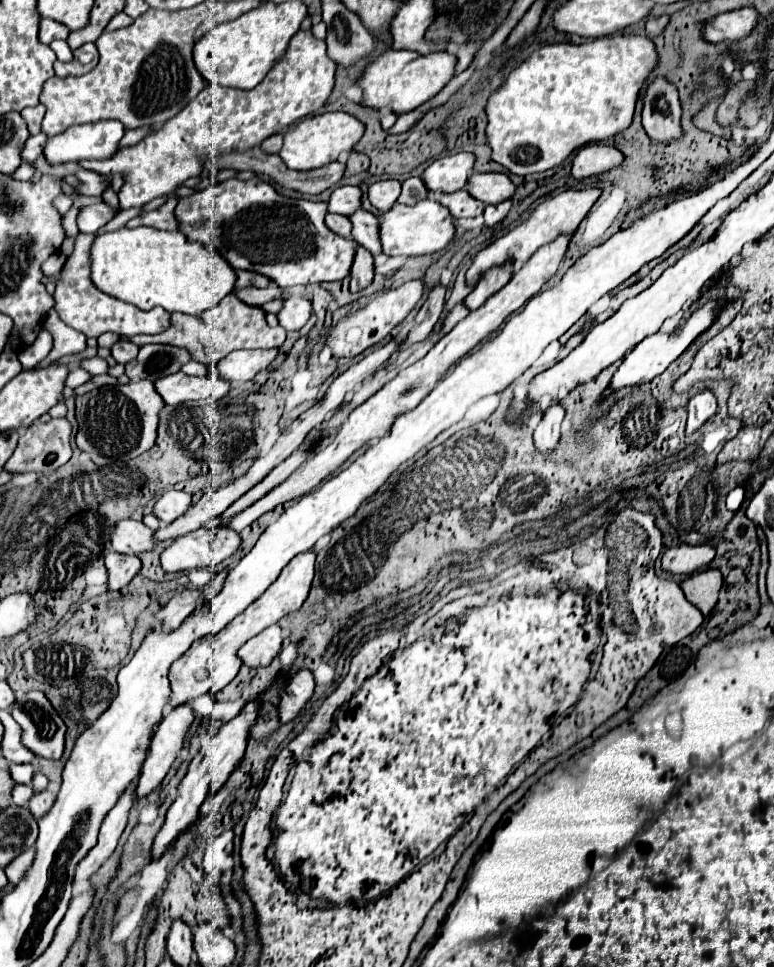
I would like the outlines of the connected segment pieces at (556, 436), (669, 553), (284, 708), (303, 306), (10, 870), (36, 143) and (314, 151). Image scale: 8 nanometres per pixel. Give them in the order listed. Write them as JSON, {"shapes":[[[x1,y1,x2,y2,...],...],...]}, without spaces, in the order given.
{"shapes":[[[552,402,552,406,544,412,536,432,534,432,534,444,540,452,550,452,560,440,560,424,564,420,564,408,562,404]],[[680,544,676,548,668,548,662,558,662,570,672,572,672,574,694,574,702,568,708,568,712,558,716,556,714,546,710,544,700,544,700,546,690,546,690,544]],[[298,670,296,674,292,674,288,686,280,694,278,704,280,722,290,722,308,702,312,692,314,692,314,676,310,670]],[[290,296,284,300,284,306,276,314,276,318,284,330,300,330,308,322,310,314,312,314,312,304,306,298]],[[34,848,24,850,24,852,22,852,20,856,16,856,8,866,2,868,10,884,16,884,16,882,18,882,18,878,22,876,22,872,26,872,26,866,30,866,32,858,34,858]],[[46,134,30,136,30,138,24,142,22,150,20,150,22,162,32,162,32,160,36,160,36,158,42,154,42,146,44,146,44,144,46,144]],[[342,112,314,114,300,120,292,130,284,134,284,144,278,156,290,170,314,170,334,162,338,154,350,152,354,142,358,142,358,138,362,138,362,122,350,118,350,114,342,114]]]}

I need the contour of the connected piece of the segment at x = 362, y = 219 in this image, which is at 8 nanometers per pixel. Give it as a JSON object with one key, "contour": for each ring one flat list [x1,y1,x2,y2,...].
{"contour":[[358,208,354,214,348,216,348,220,352,222,352,238,364,246,366,250,370,250,372,254,380,254,380,246,378,246,378,220,372,212,366,212,362,208]]}

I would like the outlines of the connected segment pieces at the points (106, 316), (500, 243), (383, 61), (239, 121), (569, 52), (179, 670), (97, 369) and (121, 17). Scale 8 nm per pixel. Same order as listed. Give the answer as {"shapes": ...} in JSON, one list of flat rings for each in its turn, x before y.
{"shapes":[[[78,234,76,242,74,242,74,250,72,254,66,258,62,274,56,282,56,290,54,290,54,300,56,300,56,314,60,316,60,320,72,328,76,328,78,332,82,332,86,338,98,338,104,332,114,332,118,336,130,336,124,332,146,332,146,334,160,334,162,330,166,330,168,322,170,322,170,314,162,308,154,308,154,310,138,310,136,306,130,304,122,304,116,298,110,298,108,294,102,294,98,288,90,286,90,266,88,266,88,254,90,254,90,240,94,240,92,234]],[[586,188,586,190,566,190,560,192,554,198,544,200,532,214,528,220,524,220,522,224,518,224,512,232,508,232,504,238,492,242,488,248,484,248,482,252,478,252,474,264,470,266,470,270,466,272,466,282,468,284,476,284,480,280,480,274,484,274,486,270,490,270,492,266,500,266,506,260,514,260,516,268,520,268,540,246,552,242,554,238,558,238,558,234,572,234,580,222,586,218,588,210,594,206,594,202,600,198,602,190,600,188]],[[384,50,374,56,364,72,358,76,356,84,362,88,360,104,366,108,390,108,394,114,412,112,430,98,434,98,454,76,456,56,452,52,428,54,428,58,420,58,420,54,408,50]],[[310,28,298,30,286,48,286,54,254,90,206,86,156,134,146,136,136,146,118,150,112,158,86,160,78,162,78,166,100,174,122,174,126,184,120,190,120,208,140,208,158,196,172,194,184,180,200,176,202,164,210,154,260,146,272,134,280,134,286,126,318,112,332,92,334,70,336,64,328,56,324,40,314,38]],[[622,34,584,44,548,44,534,50,486,102,486,142,492,148,492,160,518,176,544,172,564,162,574,150,590,142,608,140,626,130,632,122,638,94,656,60,658,56,650,38]],[[304,552,304,554,298,554,298,558,294,558,294,562,290,562,278,582,274,582,260,598,256,598,240,616,236,616,222,632,218,632,216,636,212,634,206,634,204,638,196,640,190,650,178,658,172,666,170,666,170,688,172,688,172,696,170,696,170,702,168,702,168,710,176,708,176,706,182,706,182,704,188,704,192,702,194,698,202,696,202,694,216,694,220,692,226,684,230,684,234,680,234,676,238,674,242,662,238,662,238,648,252,636,256,636,258,632,262,632,266,626,272,626,276,624,284,614,292,612,292,610,298,610,308,592,310,592,310,582,314,578,314,552]],[[94,356,94,358,82,360,82,362,80,362,80,368,84,368,86,372,90,372,92,376,96,376,96,374,106,373,109,365,107,361,100,356]],[[120,12,120,14,116,14,110,22,108,22,108,26,106,26,106,30,116,30,116,28,126,28,126,26,130,26,134,20,128,16,128,14,124,14,124,12]]]}

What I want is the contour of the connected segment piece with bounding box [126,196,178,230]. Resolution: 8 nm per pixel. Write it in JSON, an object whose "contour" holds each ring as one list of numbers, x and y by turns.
{"contour":[[168,196,168,200,166,200,160,208,128,220,126,226,128,226,128,228,152,226,152,228,158,228,158,230,176,230,176,228,178,228,178,222,176,222,176,218,174,218,176,202,178,202,178,200,176,200,174,196]]}

